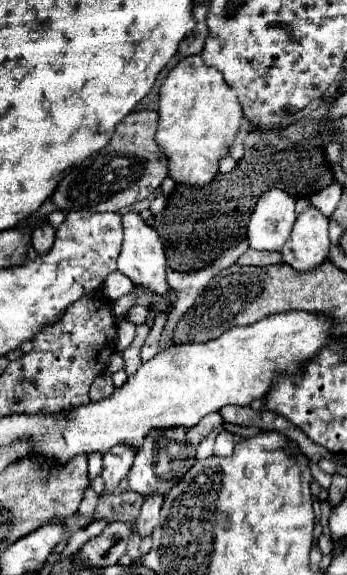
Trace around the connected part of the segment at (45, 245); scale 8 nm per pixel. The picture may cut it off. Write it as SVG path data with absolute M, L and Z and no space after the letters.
M50 224L38 226L34 230L34 234L32 234L32 246L34 246L34 250L44 256L52 248L52 244L54 244L54 234L56 234L56 230Z

